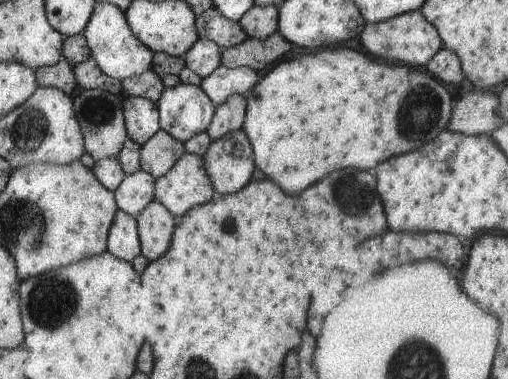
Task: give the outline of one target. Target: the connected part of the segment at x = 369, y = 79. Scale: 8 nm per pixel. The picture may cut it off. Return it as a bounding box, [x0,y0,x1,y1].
[242,47,453,194]

